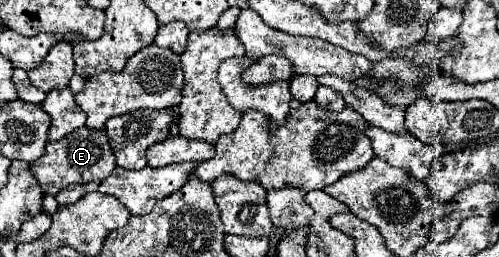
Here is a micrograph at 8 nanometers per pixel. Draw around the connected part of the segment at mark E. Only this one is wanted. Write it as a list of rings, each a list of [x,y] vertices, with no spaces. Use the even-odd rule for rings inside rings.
[[[81,127],[61,141],[47,143],[43,157],[37,159],[37,163],[31,163],[29,167],[33,177],[39,181],[41,189],[49,195],[55,195],[57,191],[61,191],[71,183],[89,183],[89,181],[107,179],[117,165],[115,165],[111,147],[107,143],[105,131],[93,131],[87,127]]]

